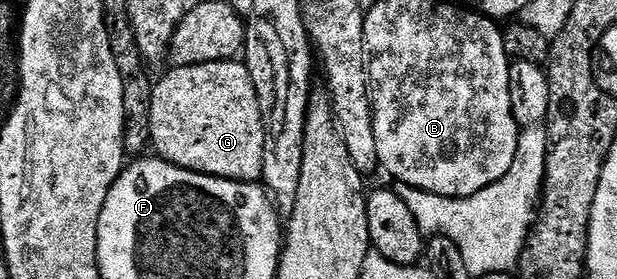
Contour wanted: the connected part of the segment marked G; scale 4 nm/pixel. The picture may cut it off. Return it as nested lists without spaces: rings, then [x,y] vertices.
[[[242,60],[214,61],[200,65],[171,67],[163,78],[154,82],[150,148],[158,156],[182,169],[208,173],[227,181],[255,183],[263,176],[263,160],[267,146],[267,127],[259,106],[259,96],[246,64]]]

